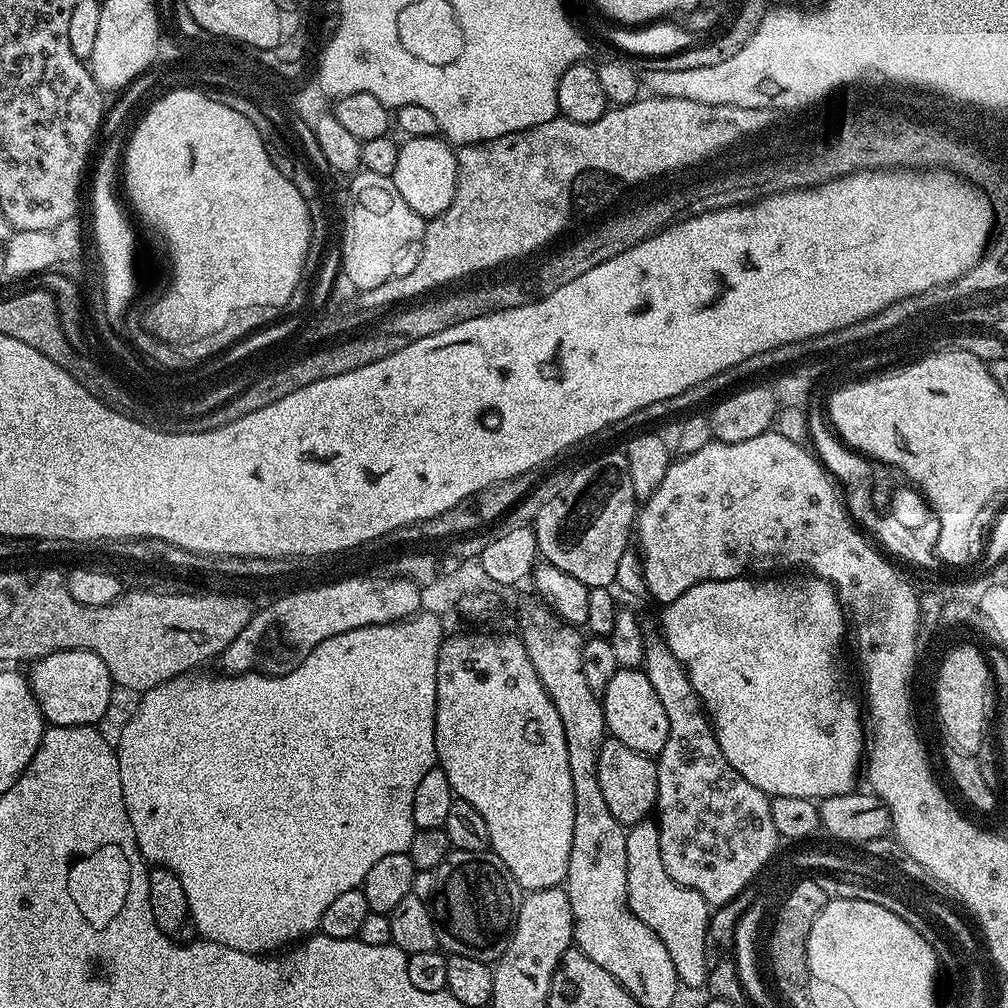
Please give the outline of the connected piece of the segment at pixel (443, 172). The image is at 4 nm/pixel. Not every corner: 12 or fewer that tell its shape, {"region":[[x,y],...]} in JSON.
{"region":[[439,135],[405,139],[391,178],[410,210],[442,214],[456,152]]}

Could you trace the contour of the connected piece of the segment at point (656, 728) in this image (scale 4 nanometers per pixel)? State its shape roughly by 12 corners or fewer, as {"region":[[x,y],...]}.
{"region":[[617,667],[602,697],[608,732],[656,758],[670,725],[650,678]]}

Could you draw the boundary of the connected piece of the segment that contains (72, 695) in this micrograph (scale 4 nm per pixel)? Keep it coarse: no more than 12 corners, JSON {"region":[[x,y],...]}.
{"region":[[85,648],[41,656],[26,672],[49,725],[101,723],[114,685]]}

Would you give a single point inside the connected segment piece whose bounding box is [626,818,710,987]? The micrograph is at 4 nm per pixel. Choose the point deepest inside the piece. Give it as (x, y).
(679, 916)

